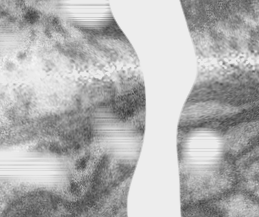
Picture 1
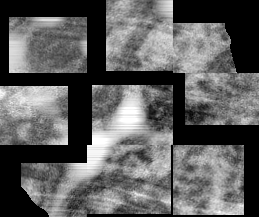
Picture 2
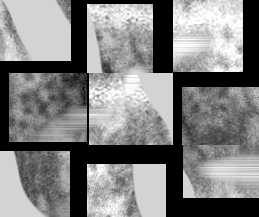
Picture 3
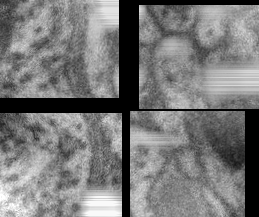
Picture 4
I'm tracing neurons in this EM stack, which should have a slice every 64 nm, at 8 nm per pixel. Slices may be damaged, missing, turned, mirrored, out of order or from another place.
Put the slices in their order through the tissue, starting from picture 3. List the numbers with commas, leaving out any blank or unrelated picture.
3, 1, 4, 2

